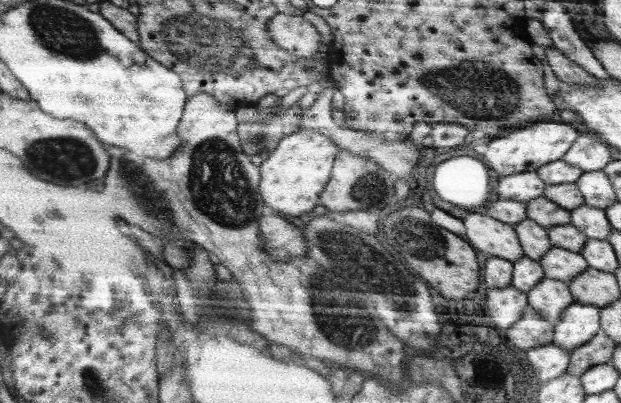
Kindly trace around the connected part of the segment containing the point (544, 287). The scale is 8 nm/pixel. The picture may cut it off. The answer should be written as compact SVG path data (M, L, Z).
M544 277L527 292L527 304L540 316L556 325L563 318L564 310L574 302L570 286L565 281Z

